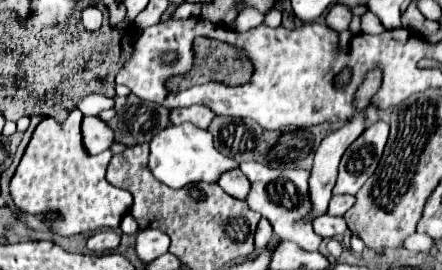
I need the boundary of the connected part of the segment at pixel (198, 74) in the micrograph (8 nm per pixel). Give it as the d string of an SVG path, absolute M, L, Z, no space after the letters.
M197 37L193 43L193 52L194 64L190 74L170 78L166 83L169 92L178 92L190 84L224 82L228 86L238 86L250 80L252 66L246 60L236 60L236 52L228 44L208 37Z

